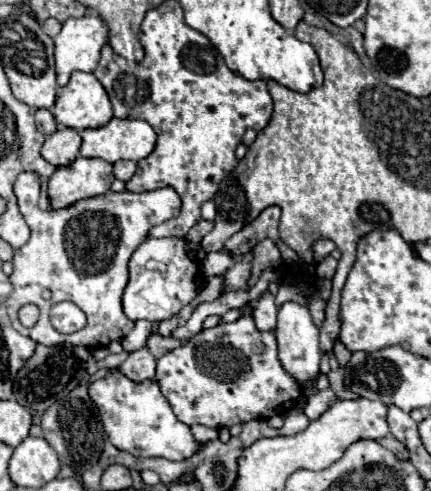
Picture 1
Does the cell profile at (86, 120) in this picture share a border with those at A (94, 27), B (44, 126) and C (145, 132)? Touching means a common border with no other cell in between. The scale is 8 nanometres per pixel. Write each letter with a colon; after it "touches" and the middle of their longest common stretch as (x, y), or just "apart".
A: touches (74, 71)
B: touches (53, 115)
C: touches (96, 127)

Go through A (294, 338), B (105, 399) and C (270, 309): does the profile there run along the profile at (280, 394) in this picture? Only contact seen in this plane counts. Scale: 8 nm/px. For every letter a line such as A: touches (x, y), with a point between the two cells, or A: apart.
A: touches (281, 363)
B: touches (169, 404)
C: touches (258, 327)

